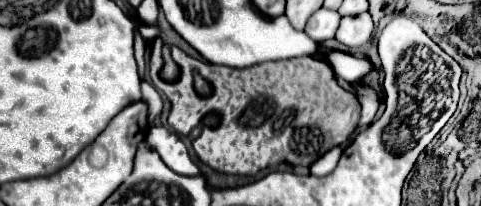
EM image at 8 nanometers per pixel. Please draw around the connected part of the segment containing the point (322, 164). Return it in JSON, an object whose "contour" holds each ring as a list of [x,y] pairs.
{"contour":[[[339,146],[333,148],[333,150],[329,150],[323,158],[319,158],[319,160],[311,166],[311,174],[313,174],[313,176],[327,176],[327,174],[331,174],[331,172],[335,170],[339,158],[341,158],[341,152],[343,152],[343,150],[341,150]]]}

